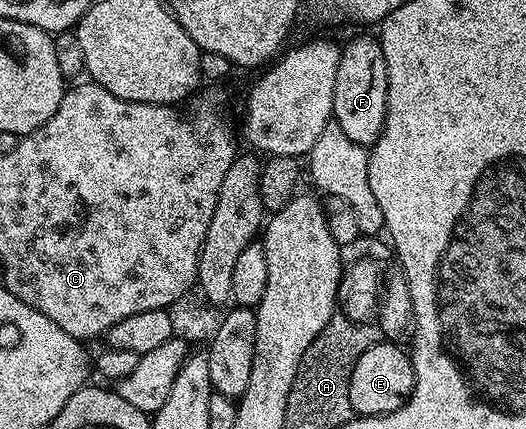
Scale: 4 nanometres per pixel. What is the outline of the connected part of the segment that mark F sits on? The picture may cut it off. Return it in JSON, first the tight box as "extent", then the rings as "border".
{"extent":[333,35,387,148],"border":[[[359,35],[347,44],[342,44],[337,65],[337,81],[333,85],[333,122],[341,125],[341,129],[365,148],[374,147],[379,135],[383,132],[387,116],[387,66],[385,53],[381,49],[378,38]]]}

